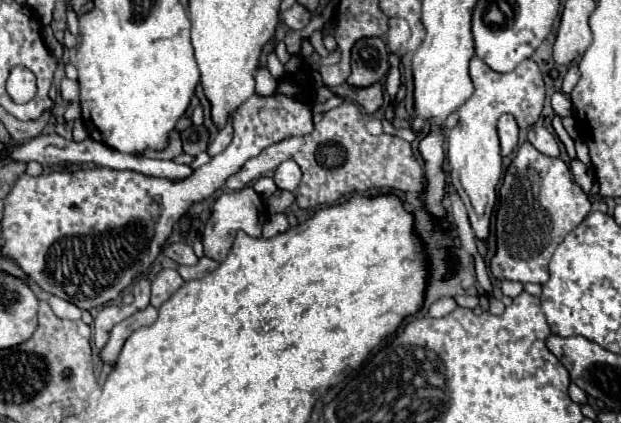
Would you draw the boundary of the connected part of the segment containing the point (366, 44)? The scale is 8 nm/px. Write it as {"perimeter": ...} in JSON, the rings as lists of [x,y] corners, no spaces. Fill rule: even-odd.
{"perimeter":[[[379,37],[359,39],[351,49],[351,61],[355,87],[367,87],[369,83],[383,81],[389,71],[385,41]]]}

